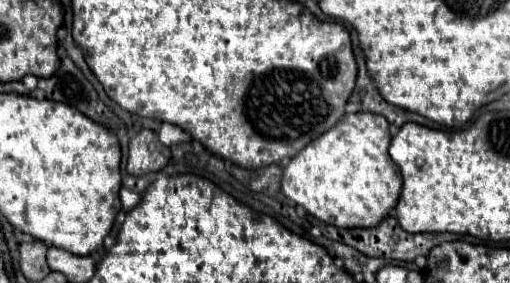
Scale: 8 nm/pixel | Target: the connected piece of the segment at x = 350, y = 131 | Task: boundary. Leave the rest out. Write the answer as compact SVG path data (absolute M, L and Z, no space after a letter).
M367 111L349 113L283 167L283 195L329 225L373 227L395 209L403 187L401 171L389 157L389 143L385 117Z

